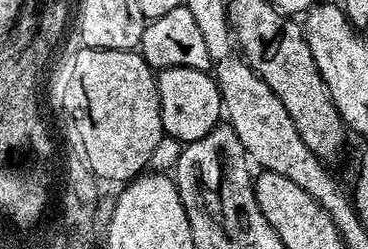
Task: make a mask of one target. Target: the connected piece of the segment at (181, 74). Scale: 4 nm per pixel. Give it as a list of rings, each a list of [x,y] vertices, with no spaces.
[[[173,64],[167,66],[167,70],[159,69],[156,74],[164,134],[174,137],[181,144],[200,140],[212,132],[224,114],[218,83],[205,70]]]

